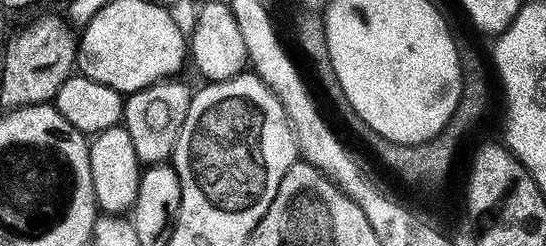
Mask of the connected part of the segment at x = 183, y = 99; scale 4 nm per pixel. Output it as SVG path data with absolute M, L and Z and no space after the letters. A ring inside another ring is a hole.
M178 78L160 80L125 97L122 124L132 138L136 158L142 166L167 163L174 155L176 138L180 138L180 126L184 126L192 95L192 88L180 81Z

